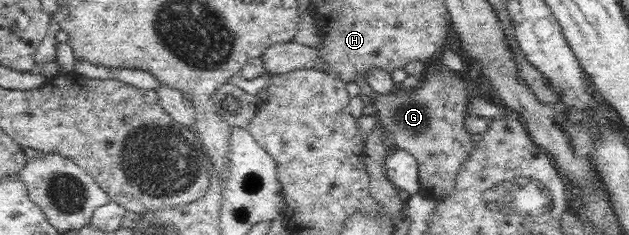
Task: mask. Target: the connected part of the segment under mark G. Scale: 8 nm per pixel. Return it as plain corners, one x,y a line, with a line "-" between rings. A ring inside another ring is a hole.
437,56
427,63
417,88
397,86
389,94
367,98
367,103
376,108
379,127
384,132
390,132
398,148
416,157
420,195
435,199
452,195
456,175
476,147
476,141
464,126
470,97
465,73
448,68
441,56

